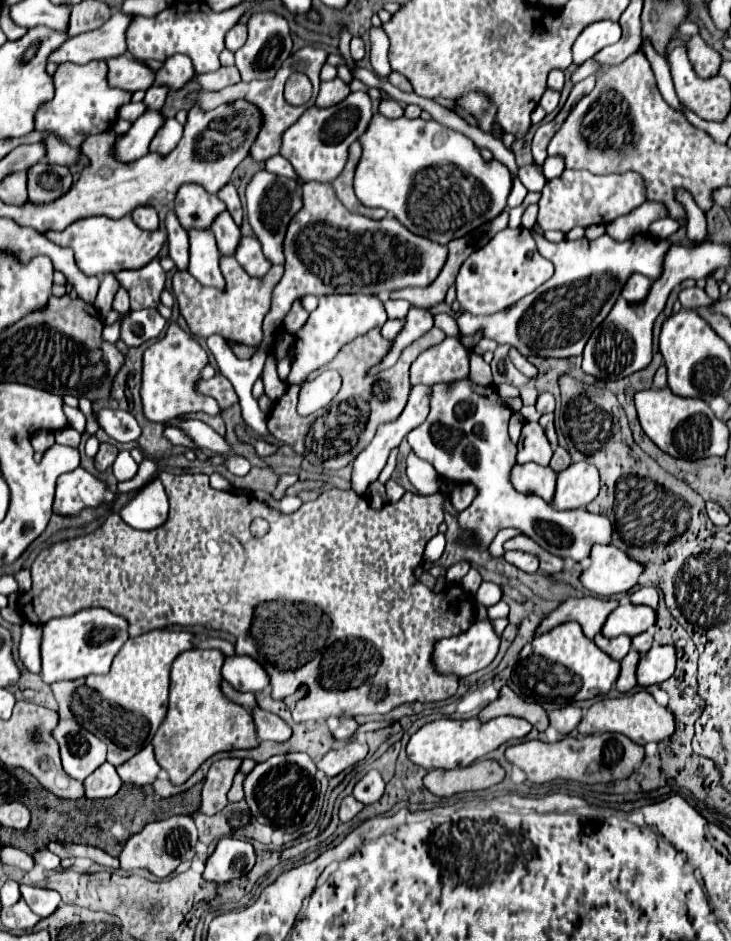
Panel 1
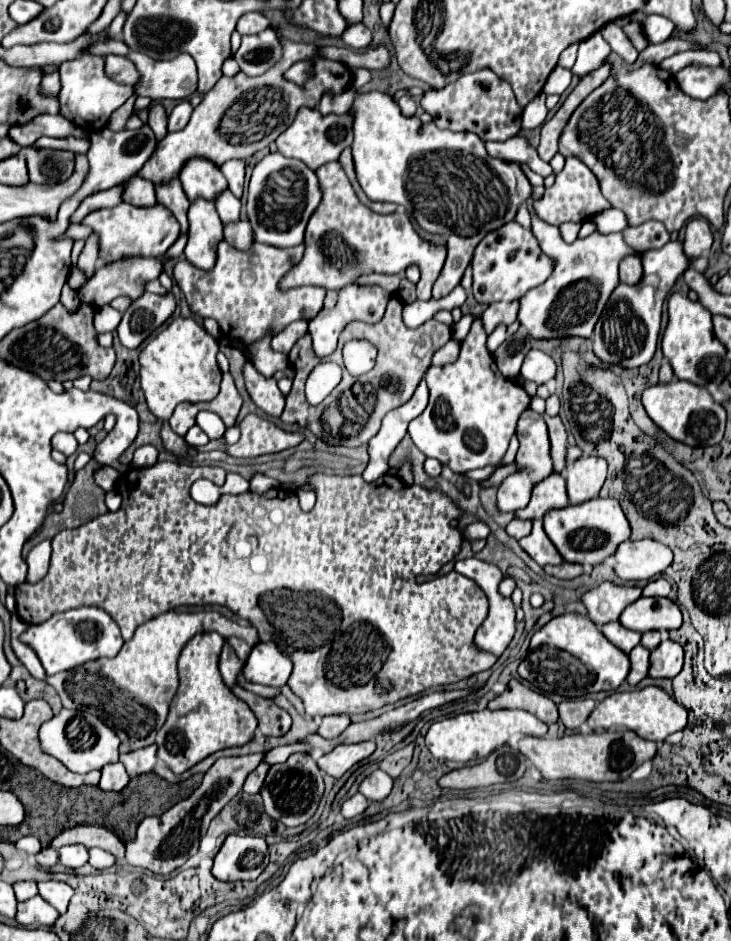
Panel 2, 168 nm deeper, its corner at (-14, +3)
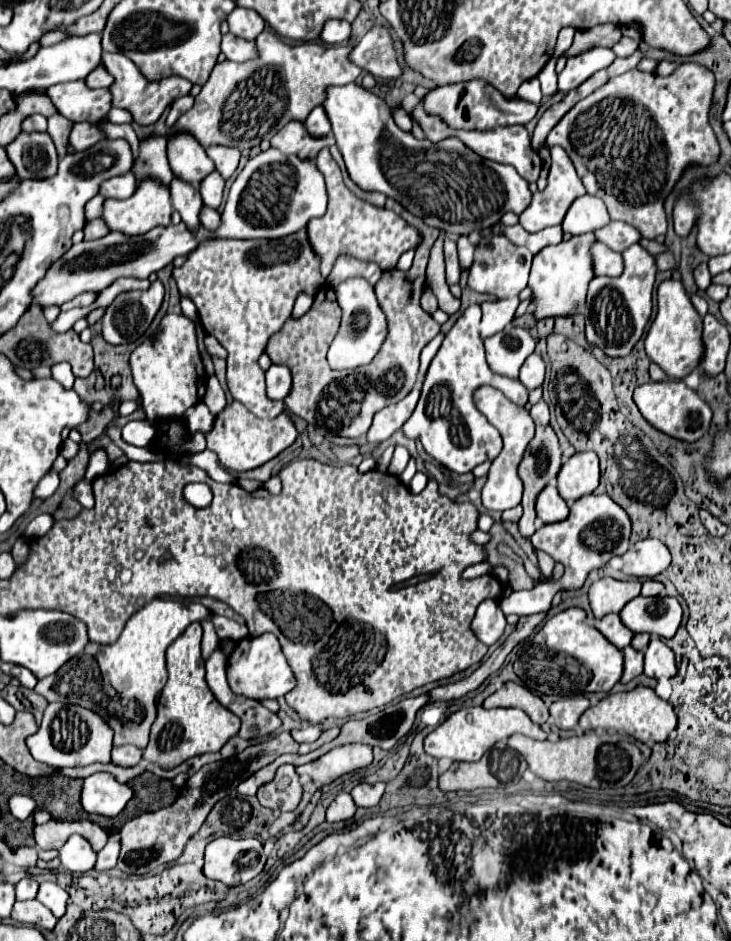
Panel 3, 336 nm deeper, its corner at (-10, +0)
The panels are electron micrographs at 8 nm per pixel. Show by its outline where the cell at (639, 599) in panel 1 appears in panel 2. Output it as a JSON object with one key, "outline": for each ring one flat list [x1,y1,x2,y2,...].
{"outline":[[664,578,650,580,644,586,644,596,668,596,670,594,670,584]]}

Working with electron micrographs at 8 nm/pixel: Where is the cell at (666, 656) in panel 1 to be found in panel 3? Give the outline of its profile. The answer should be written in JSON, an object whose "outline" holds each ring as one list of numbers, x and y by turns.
{"outline":[[652,635,646,655,644,655,644,673,648,677,660,679,660,677,674,677,676,675,676,661,674,651,660,641,658,635]]}

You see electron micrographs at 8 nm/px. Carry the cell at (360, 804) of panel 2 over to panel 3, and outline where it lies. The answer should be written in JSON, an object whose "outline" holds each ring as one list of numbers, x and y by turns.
{"outline":[[340,793,328,807,326,811,326,821,336,823,336,821,346,821,352,819,356,813,356,803,350,793]]}

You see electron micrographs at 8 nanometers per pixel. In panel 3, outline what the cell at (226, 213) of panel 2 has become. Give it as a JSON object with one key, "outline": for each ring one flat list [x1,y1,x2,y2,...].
{"outline":[[214,171,214,175,208,175,202,183,200,183,200,193,202,193,202,201,204,205,218,209,222,203,222,193,224,193,224,179,220,177,218,171]]}

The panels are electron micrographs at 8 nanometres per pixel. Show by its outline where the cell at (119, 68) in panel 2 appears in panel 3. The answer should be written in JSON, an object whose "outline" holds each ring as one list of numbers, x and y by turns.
{"outline":[[100,63,100,65,86,77,86,83,88,83,88,87,94,87,94,89,98,89,98,87,110,87,110,85,114,83,114,77,106,71,104,63]]}

